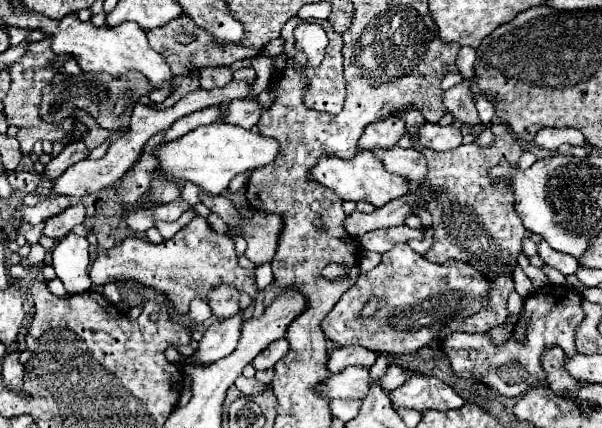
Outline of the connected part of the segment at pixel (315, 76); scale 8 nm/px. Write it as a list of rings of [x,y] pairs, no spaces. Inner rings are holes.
[[[326,19],[318,23],[324,27],[330,41],[326,47],[326,55],[322,59],[322,75],[316,69],[306,67],[310,87],[304,95],[304,103],[308,109],[318,109],[336,115],[342,111],[346,95],[342,77],[342,35],[336,33]]]

